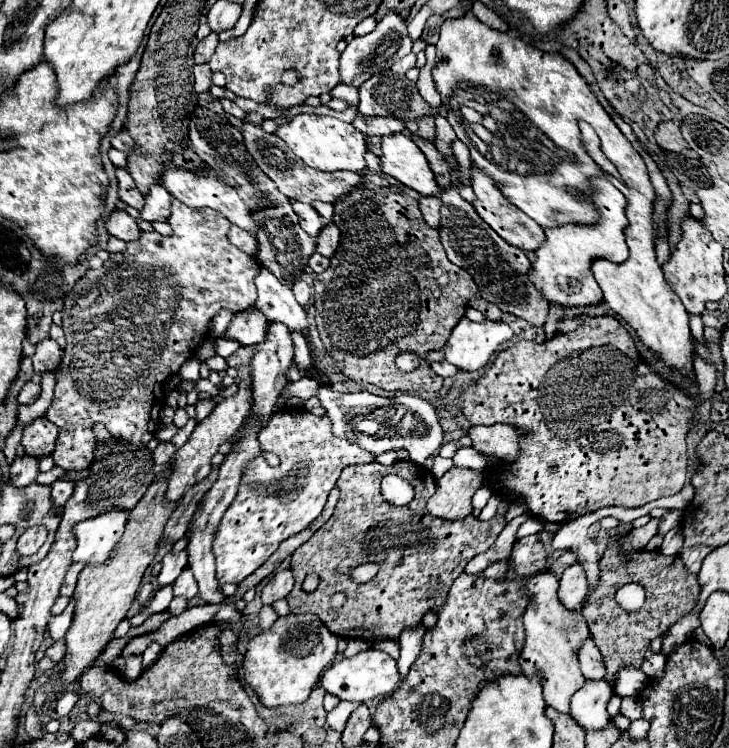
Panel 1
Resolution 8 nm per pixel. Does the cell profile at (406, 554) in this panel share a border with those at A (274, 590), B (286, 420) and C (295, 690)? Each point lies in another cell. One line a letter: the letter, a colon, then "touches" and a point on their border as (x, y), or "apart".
A: touches (294, 582)
B: touches (351, 464)
C: touches (320, 620)

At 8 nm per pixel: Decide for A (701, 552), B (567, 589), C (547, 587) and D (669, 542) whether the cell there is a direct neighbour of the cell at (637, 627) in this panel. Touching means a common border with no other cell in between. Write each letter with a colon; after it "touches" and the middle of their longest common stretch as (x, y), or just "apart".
A: touches (684, 566)
B: touches (583, 602)
C: touches (586, 622)
D: touches (666, 554)

